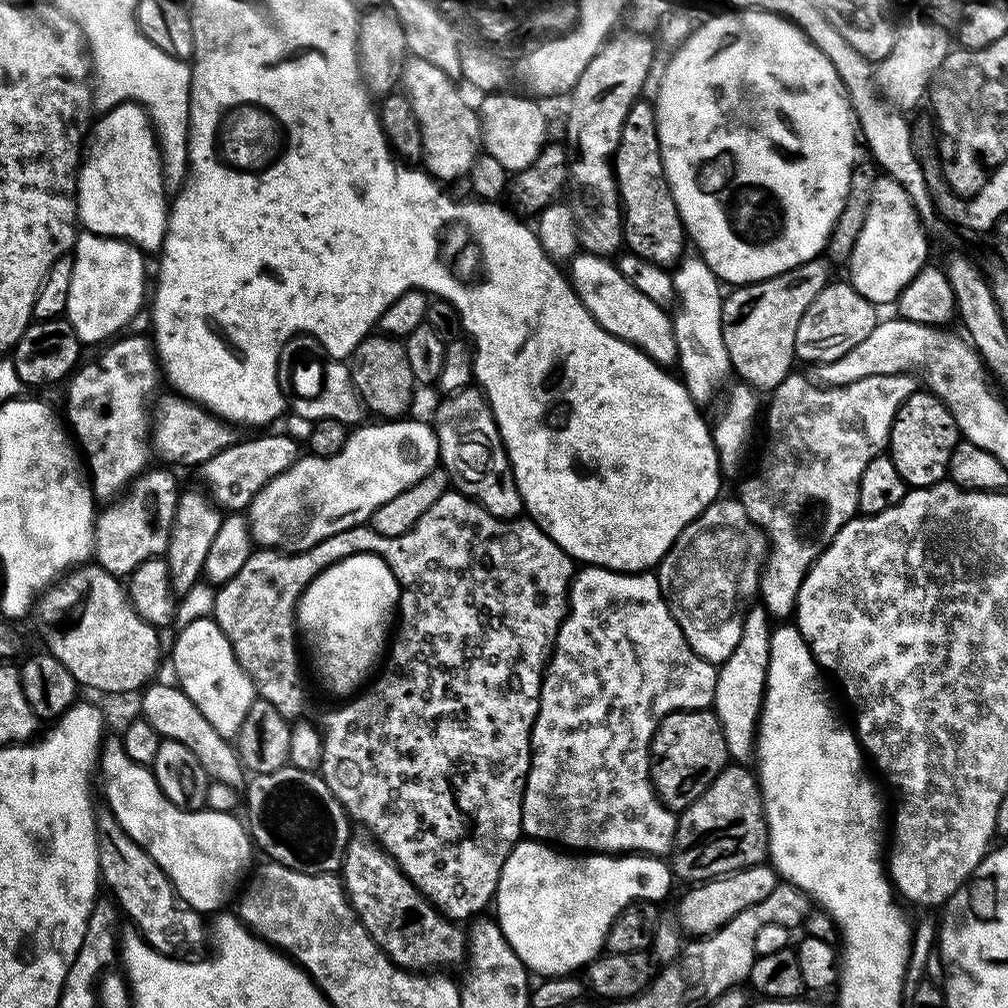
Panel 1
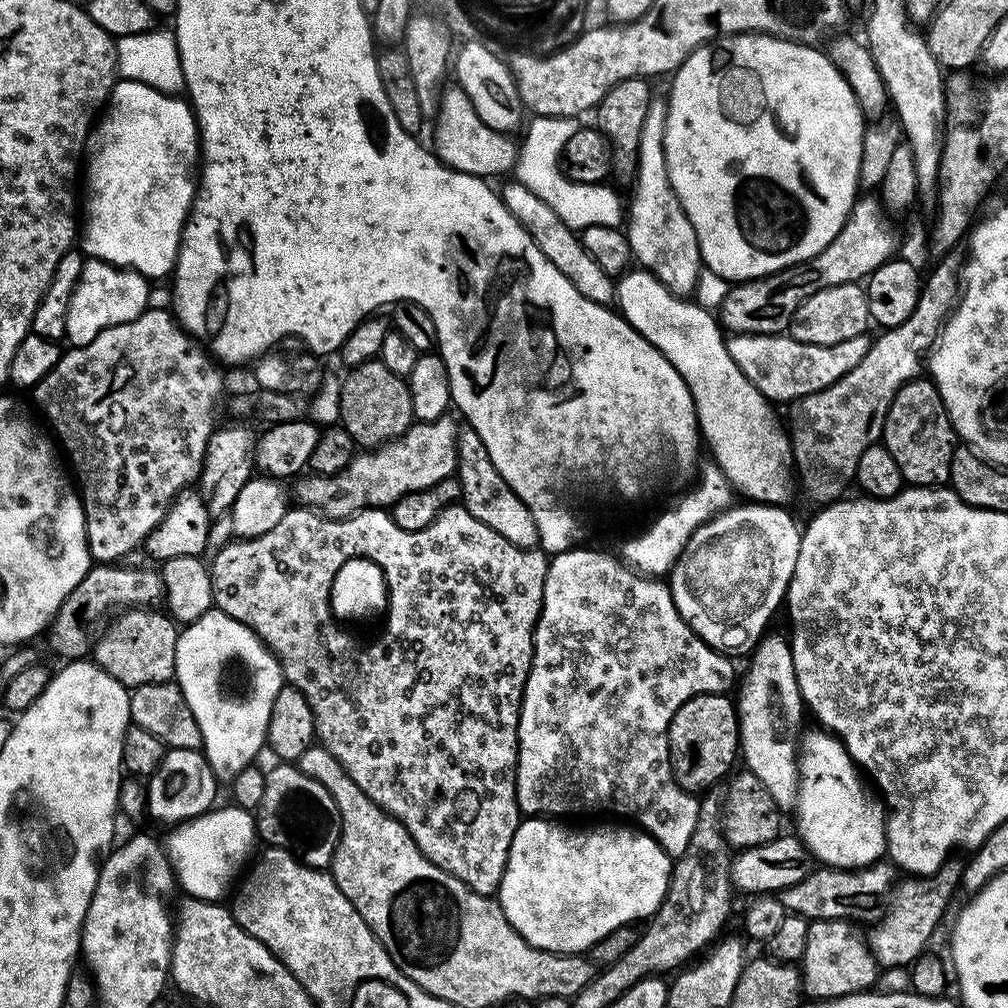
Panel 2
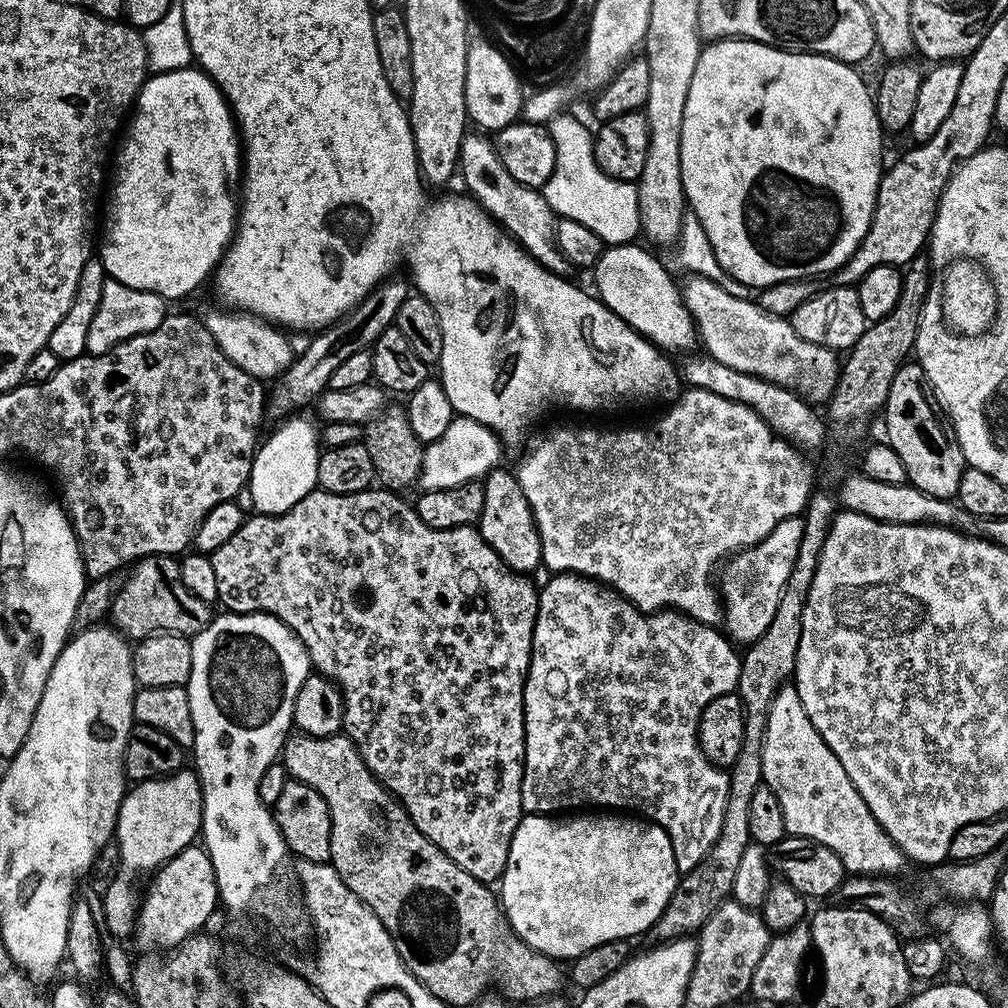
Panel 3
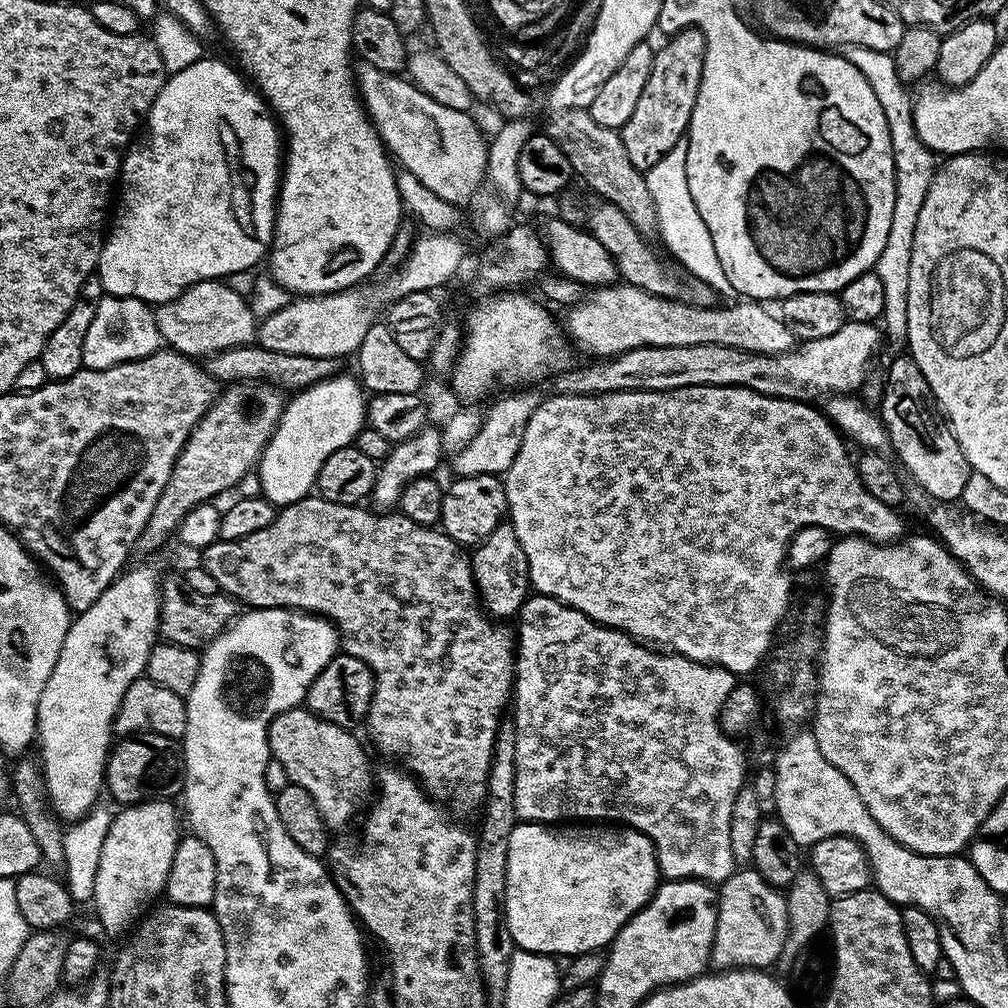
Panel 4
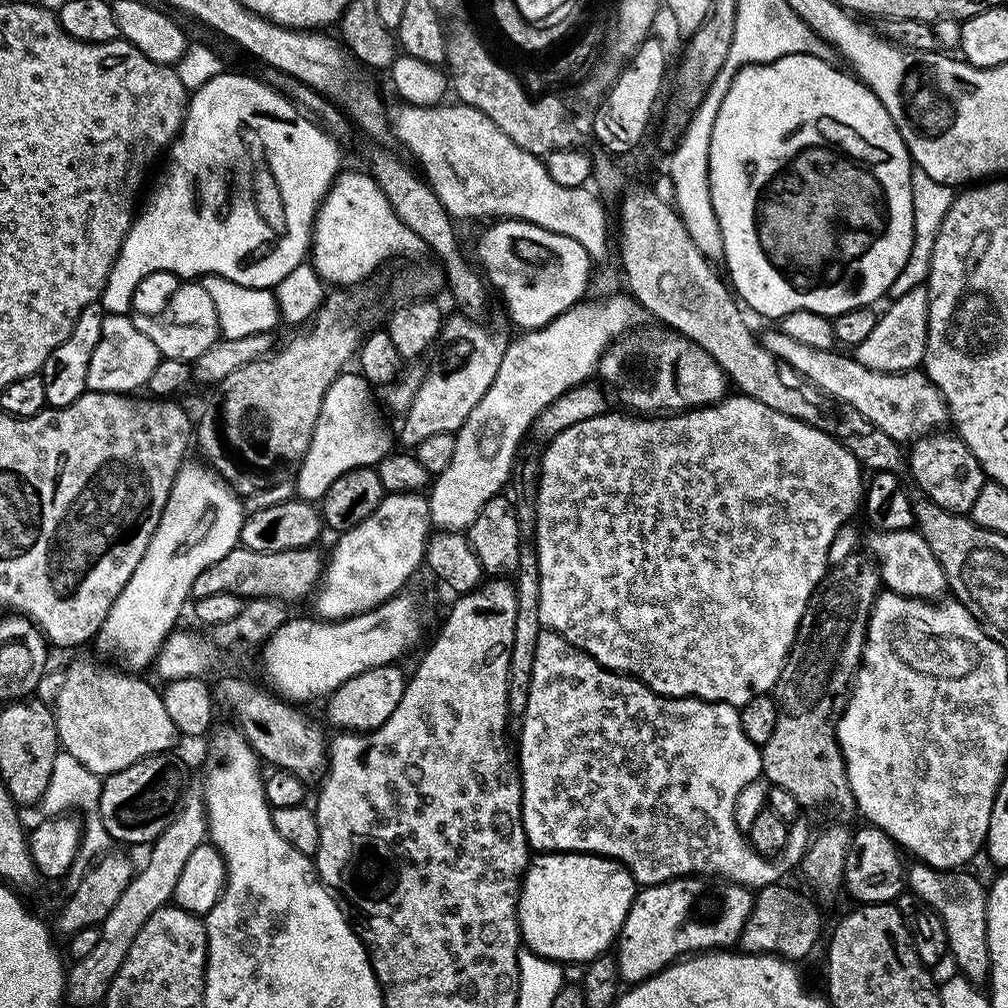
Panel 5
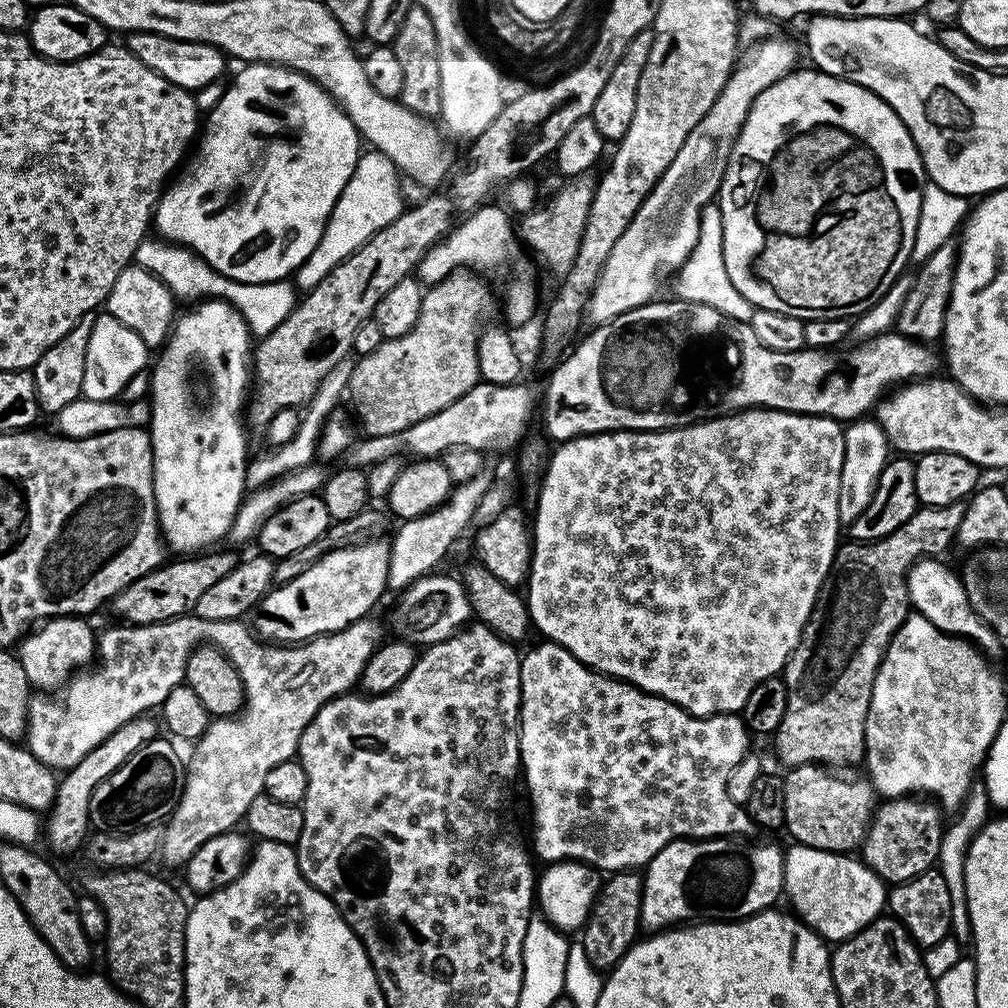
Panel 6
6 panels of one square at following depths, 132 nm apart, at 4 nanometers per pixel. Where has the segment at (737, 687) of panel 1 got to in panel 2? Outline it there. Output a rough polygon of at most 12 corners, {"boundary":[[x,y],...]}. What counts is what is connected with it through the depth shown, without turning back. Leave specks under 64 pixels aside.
{"boundary":[[765,635],[740,684],[743,767],[782,810],[798,799],[792,645]]}

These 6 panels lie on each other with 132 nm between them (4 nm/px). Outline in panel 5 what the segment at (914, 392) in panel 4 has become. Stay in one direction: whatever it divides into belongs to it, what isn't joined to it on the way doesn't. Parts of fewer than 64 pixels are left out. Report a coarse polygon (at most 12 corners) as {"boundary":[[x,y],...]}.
{"boundary":[[959,436],[911,441],[907,467],[927,499],[971,509],[986,479]]}

